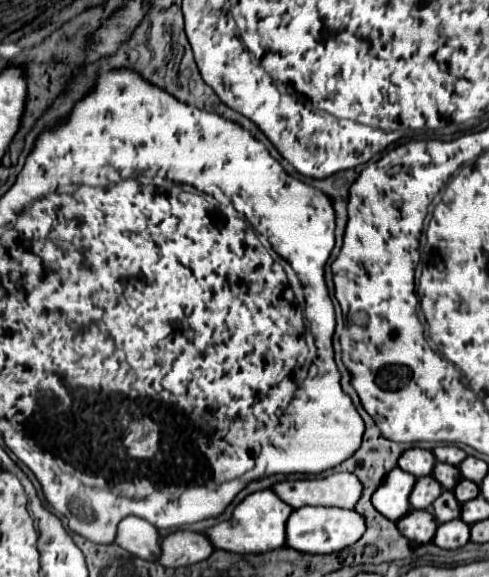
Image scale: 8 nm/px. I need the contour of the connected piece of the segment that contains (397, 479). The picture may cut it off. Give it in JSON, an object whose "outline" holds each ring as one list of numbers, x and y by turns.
{"outline":[[400,468,390,470,390,474,386,474,380,488,372,496,372,504,376,506,376,510,392,522,402,518,402,514,408,514,414,480,416,478,412,474,406,474]]}

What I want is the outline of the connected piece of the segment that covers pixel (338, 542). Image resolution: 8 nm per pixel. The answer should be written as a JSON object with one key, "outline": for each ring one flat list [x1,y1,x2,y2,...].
{"outline":[[304,506,302,510,294,510,286,522,286,546,310,554,330,554,352,546,354,542,358,542,358,538,362,538,364,532,366,524,362,522,362,514,358,514,356,510]]}

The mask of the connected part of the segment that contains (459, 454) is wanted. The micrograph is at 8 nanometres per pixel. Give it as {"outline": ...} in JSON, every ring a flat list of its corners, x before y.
{"outline":[[436,446,432,452,434,452,436,460,450,462,452,466,458,466,466,458,466,452,460,450,458,446]]}

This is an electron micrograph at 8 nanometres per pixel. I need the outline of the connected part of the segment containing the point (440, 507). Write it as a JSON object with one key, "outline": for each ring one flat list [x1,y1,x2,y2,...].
{"outline":[[444,490,442,496,432,504,434,506,434,516,440,524,450,522,454,518,460,518,460,502,454,498,452,492]]}

